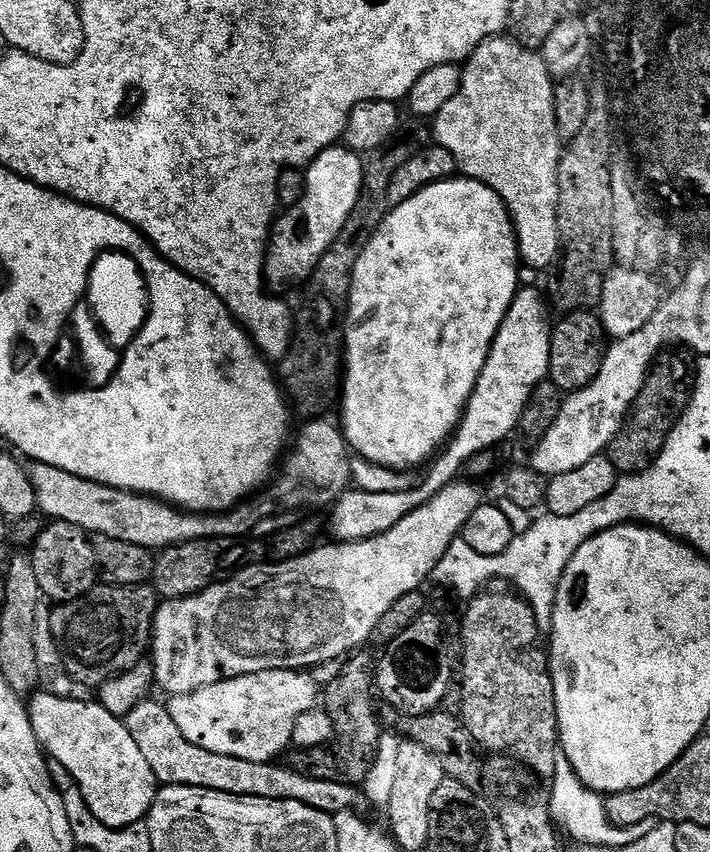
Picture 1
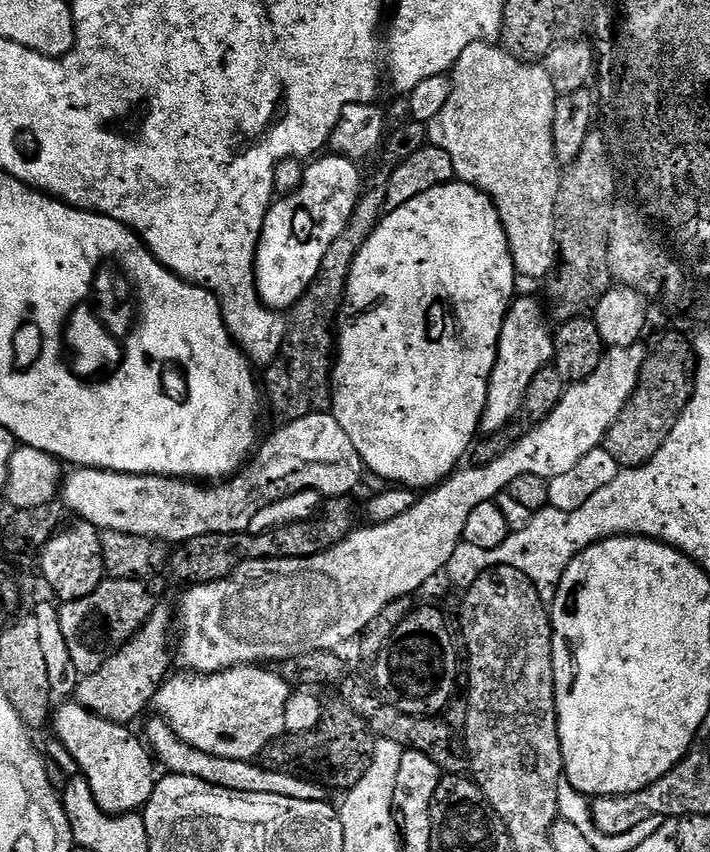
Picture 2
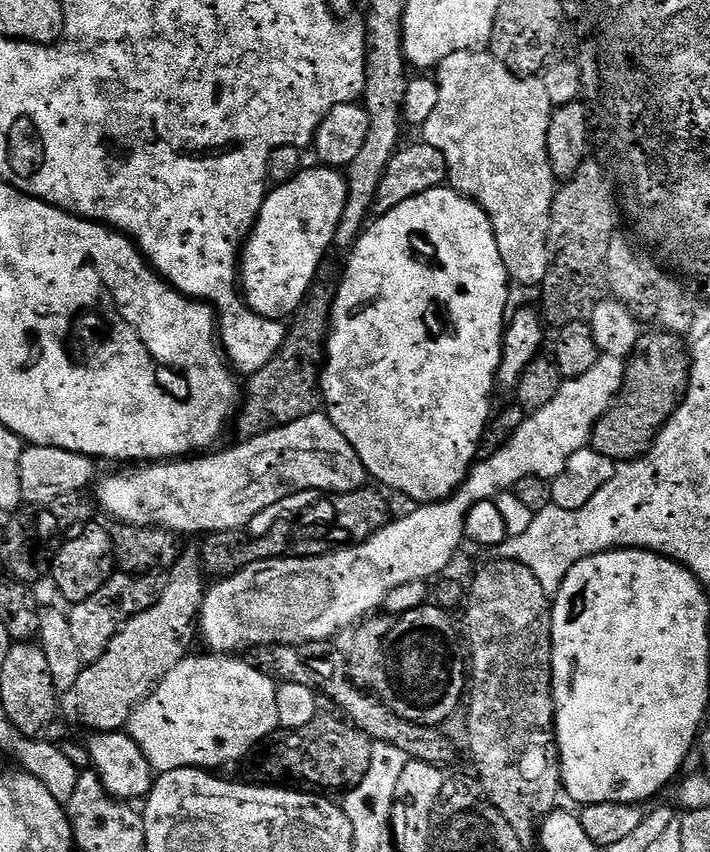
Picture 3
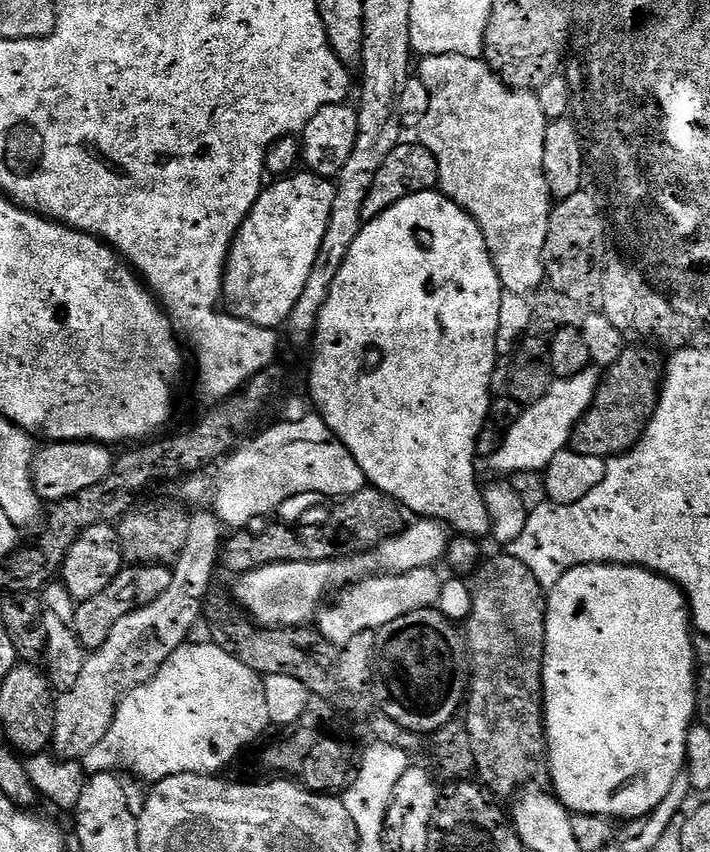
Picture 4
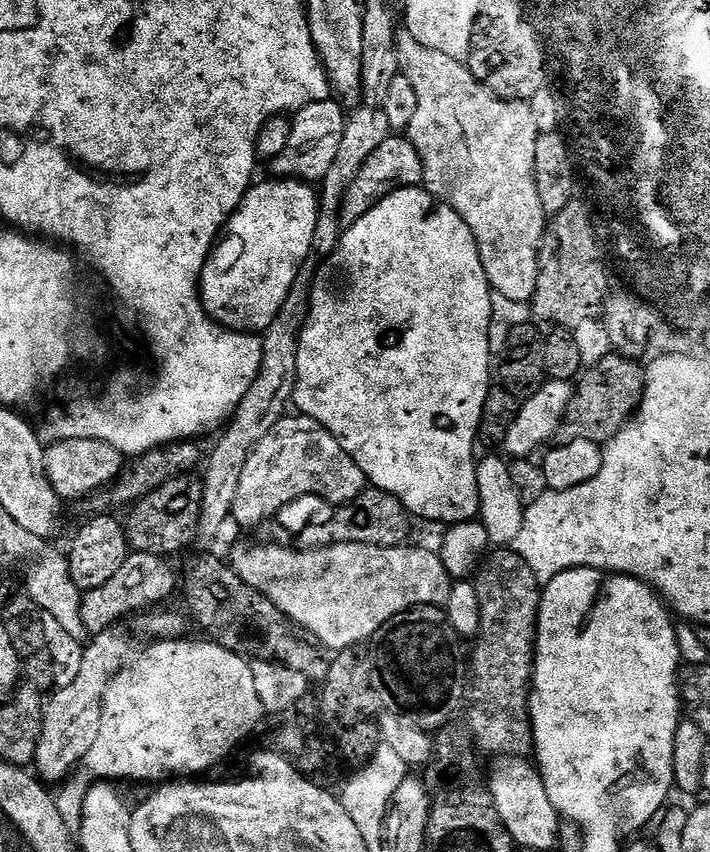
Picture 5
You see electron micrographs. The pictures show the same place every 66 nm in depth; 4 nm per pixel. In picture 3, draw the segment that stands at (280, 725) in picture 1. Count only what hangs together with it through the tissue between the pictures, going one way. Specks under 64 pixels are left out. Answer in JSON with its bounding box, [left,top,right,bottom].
[126,654,280,773]

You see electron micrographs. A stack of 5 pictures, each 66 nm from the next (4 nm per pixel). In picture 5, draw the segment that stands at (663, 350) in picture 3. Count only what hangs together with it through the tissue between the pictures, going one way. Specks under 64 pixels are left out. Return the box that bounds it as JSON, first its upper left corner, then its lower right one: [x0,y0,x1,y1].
[562,354,646,446]

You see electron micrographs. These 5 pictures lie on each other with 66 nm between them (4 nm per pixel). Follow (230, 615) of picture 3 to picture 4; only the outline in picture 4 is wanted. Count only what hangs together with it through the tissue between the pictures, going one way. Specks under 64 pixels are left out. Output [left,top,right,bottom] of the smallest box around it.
[235,366,602,630]

